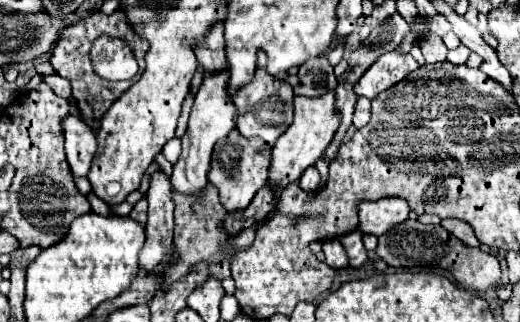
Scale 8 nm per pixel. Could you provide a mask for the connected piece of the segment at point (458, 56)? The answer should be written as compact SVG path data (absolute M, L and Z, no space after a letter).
M459 45L457 49L453 49L453 51L449 51L449 55L447 55L447 61L451 61L451 63L465 63L467 61L467 57L469 57L469 47L465 47L465 45Z

